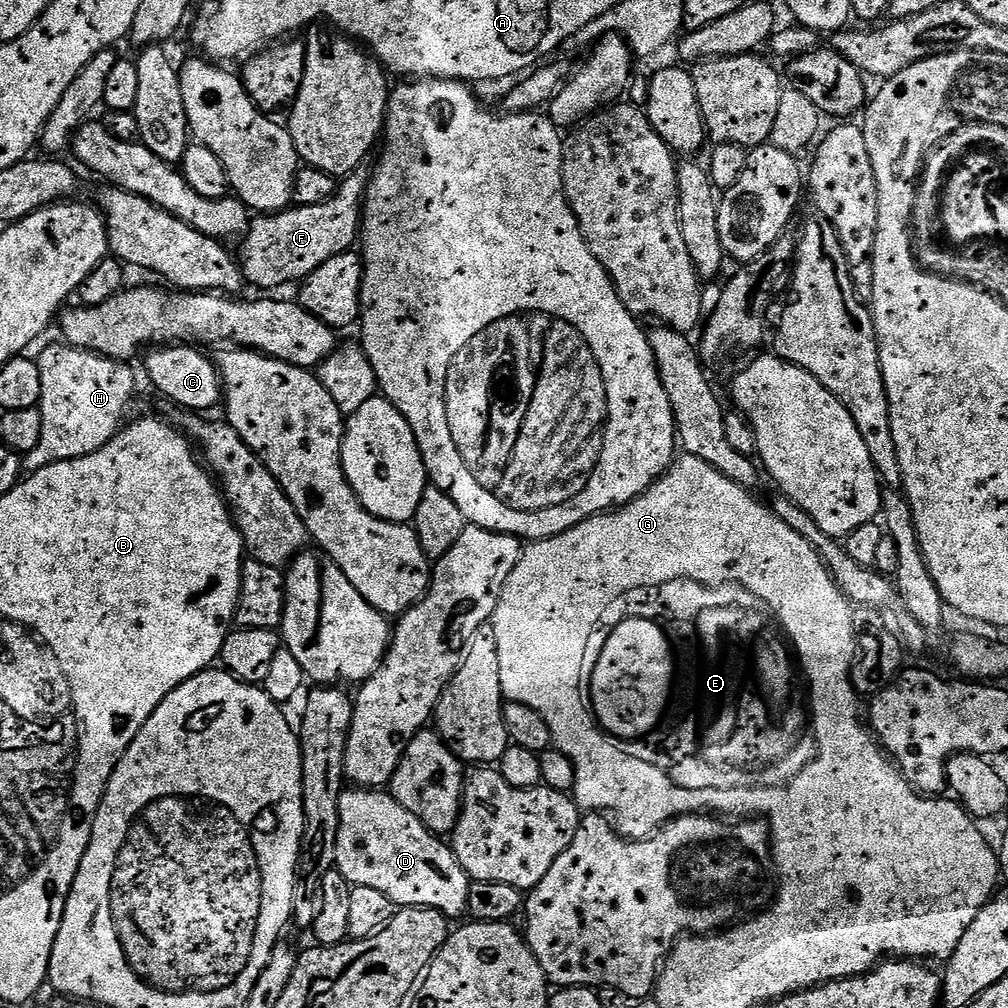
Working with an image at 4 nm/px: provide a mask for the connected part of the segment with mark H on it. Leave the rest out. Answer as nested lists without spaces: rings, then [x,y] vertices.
[[[67,342],[52,344],[38,356],[42,374],[42,398],[39,410],[43,414],[42,442],[23,457],[25,469],[35,470],[63,460],[77,460],[102,450],[125,423],[128,403],[136,392],[136,376],[132,364],[111,360],[84,348],[73,348]]]

